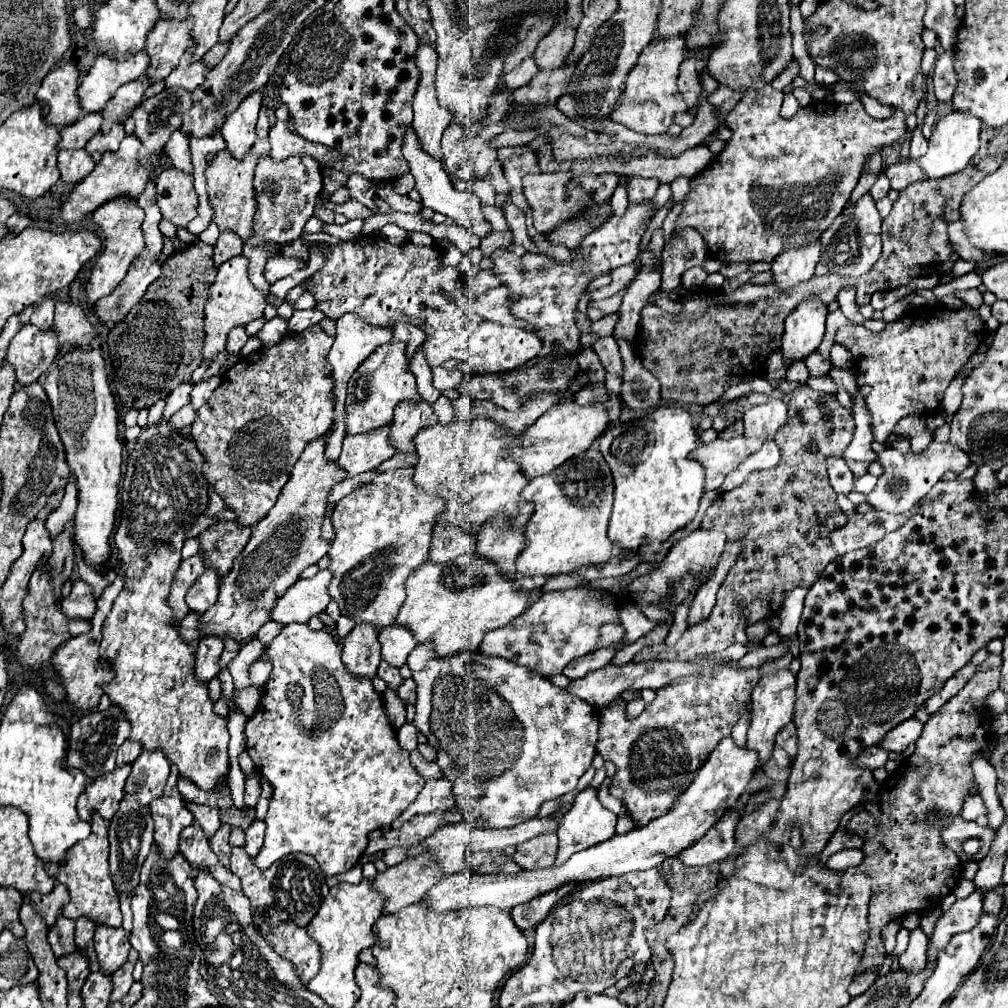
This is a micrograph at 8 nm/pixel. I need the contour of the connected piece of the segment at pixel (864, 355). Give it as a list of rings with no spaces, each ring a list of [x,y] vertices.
[[[943,304],[921,306],[877,334],[859,324],[841,328],[835,340],[851,352],[853,368],[861,374],[857,384],[871,386],[865,402],[873,416],[875,440],[885,442],[903,416],[937,416],[947,386],[979,348],[983,334],[985,322],[967,304],[959,310],[949,310]]]

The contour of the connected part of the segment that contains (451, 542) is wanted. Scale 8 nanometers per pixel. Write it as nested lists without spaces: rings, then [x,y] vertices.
[[[435,524],[429,548],[429,564],[443,564],[457,556],[473,556],[475,542],[480,528],[475,528],[473,534],[463,534],[459,528],[451,528],[449,524]]]

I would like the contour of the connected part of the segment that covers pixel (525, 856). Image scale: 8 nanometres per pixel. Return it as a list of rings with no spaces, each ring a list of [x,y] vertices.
[[[543,834],[537,838],[531,838],[523,844],[517,846],[517,852],[513,860],[523,868],[523,870],[539,870],[539,868],[549,868],[555,864],[555,854],[557,854],[557,834]]]

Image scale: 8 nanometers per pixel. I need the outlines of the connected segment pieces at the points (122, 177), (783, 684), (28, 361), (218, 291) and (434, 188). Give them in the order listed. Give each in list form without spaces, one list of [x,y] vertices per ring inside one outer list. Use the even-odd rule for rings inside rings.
[[[125,136],[115,152],[105,152],[103,158],[95,164],[95,170],[89,176],[85,176],[79,184],[75,184],[75,188],[71,190],[69,198],[61,208],[61,222],[63,224],[79,222],[95,208],[103,206],[107,200],[115,200],[119,196],[137,198],[143,192],[147,178],[151,176],[151,172],[143,172],[143,168],[139,168],[139,162],[135,160],[135,154],[139,152],[137,148],[139,148],[139,140],[135,140],[135,136]]]
[[[779,670],[777,674],[765,676],[759,680],[751,694],[751,726],[747,732],[747,748],[759,754],[757,770],[761,770],[767,760],[771,758],[775,746],[775,734],[793,718],[793,704],[795,704],[795,676],[789,670]]]
[[[25,324],[13,336],[5,362],[15,368],[15,380],[21,386],[31,386],[41,374],[49,372],[57,354],[53,330],[39,332],[37,328],[31,328],[31,324]]]
[[[235,256],[235,260],[227,260],[227,264],[221,264],[217,268],[217,278],[213,286],[209,288],[207,304],[205,304],[205,326],[203,326],[205,338],[203,338],[203,348],[201,348],[203,362],[213,362],[217,354],[225,350],[227,334],[231,332],[231,328],[245,326],[251,320],[261,318],[265,306],[267,306],[265,296],[247,278],[247,258],[245,256]]]
[[[411,128],[411,132],[407,132],[407,144],[403,144],[403,156],[405,160],[409,162],[409,168],[411,168],[411,174],[415,178],[415,190],[421,194],[421,202],[427,206],[427,208],[433,208],[435,212],[441,212],[445,214],[447,218],[451,218],[455,224],[463,226],[465,230],[477,234],[479,238],[485,238],[487,234],[491,234],[491,226],[489,222],[485,220],[483,216],[483,210],[481,210],[481,200],[473,194],[473,192],[457,192],[447,176],[447,172],[443,170],[443,164],[439,160],[431,160],[431,156],[423,154],[423,150],[419,148],[419,140]]]

